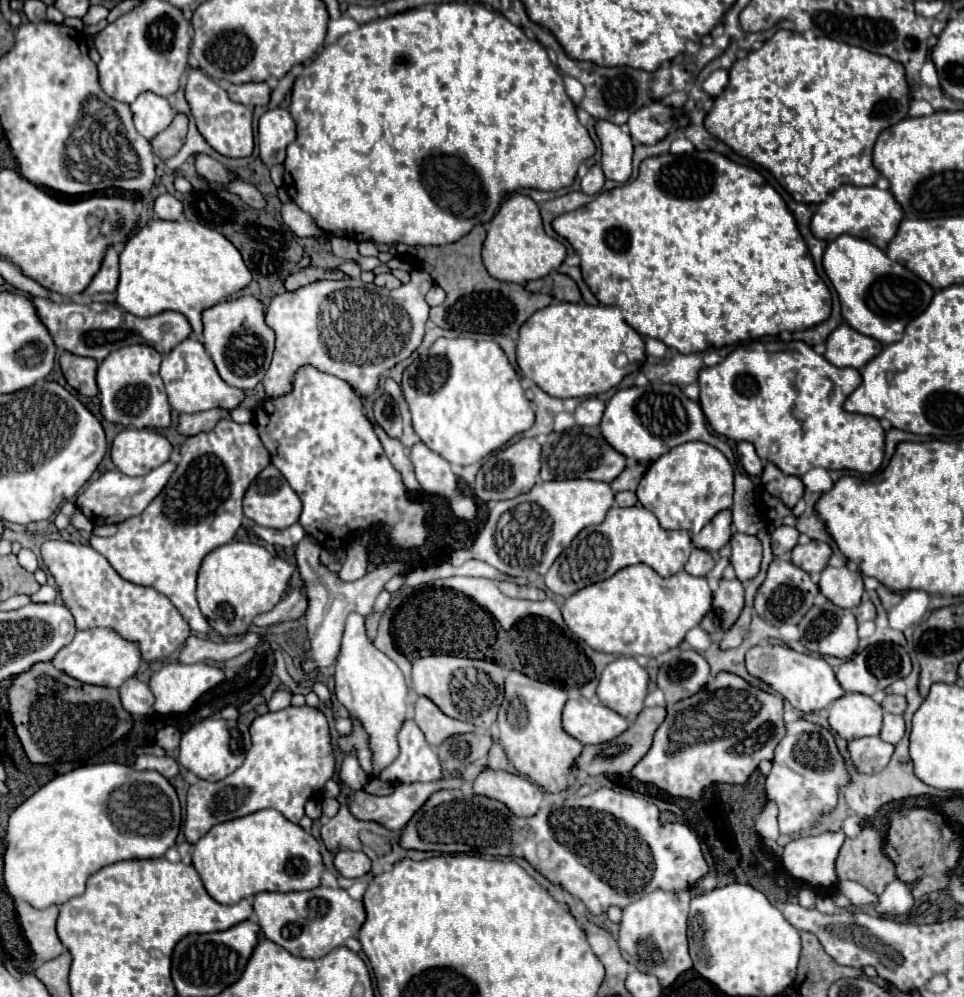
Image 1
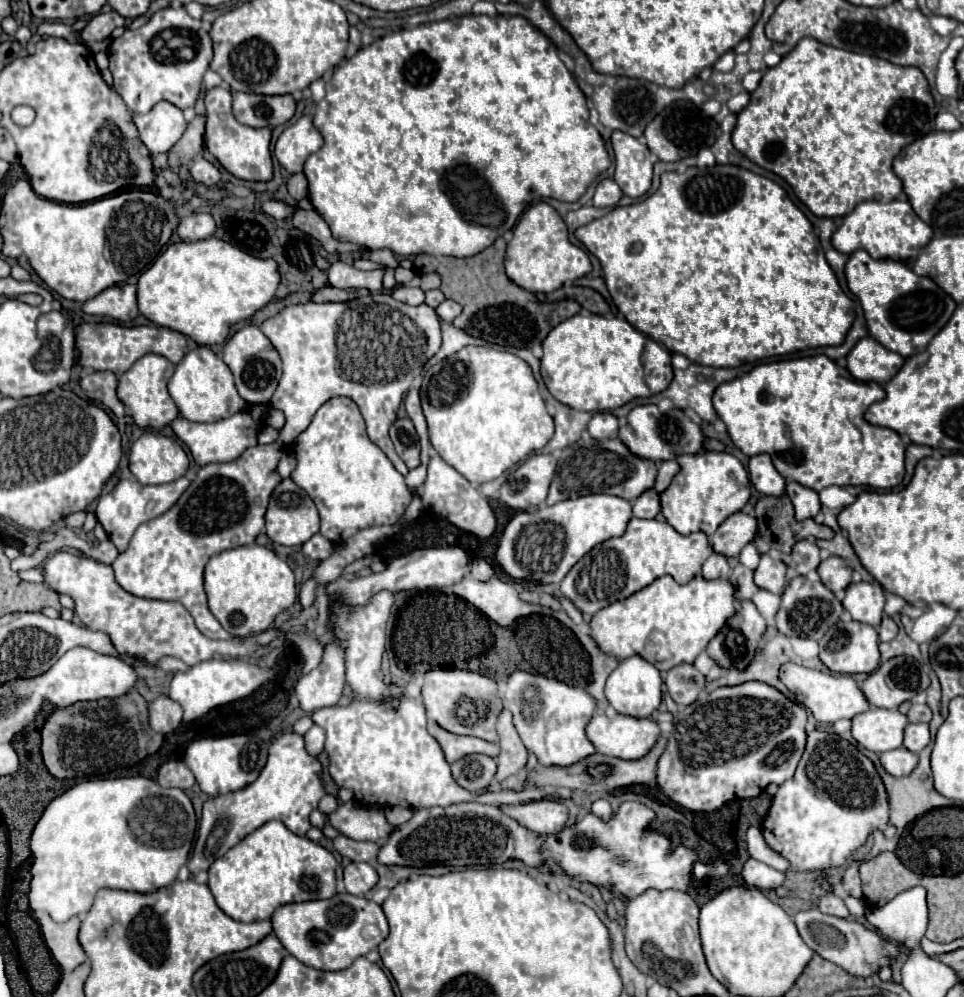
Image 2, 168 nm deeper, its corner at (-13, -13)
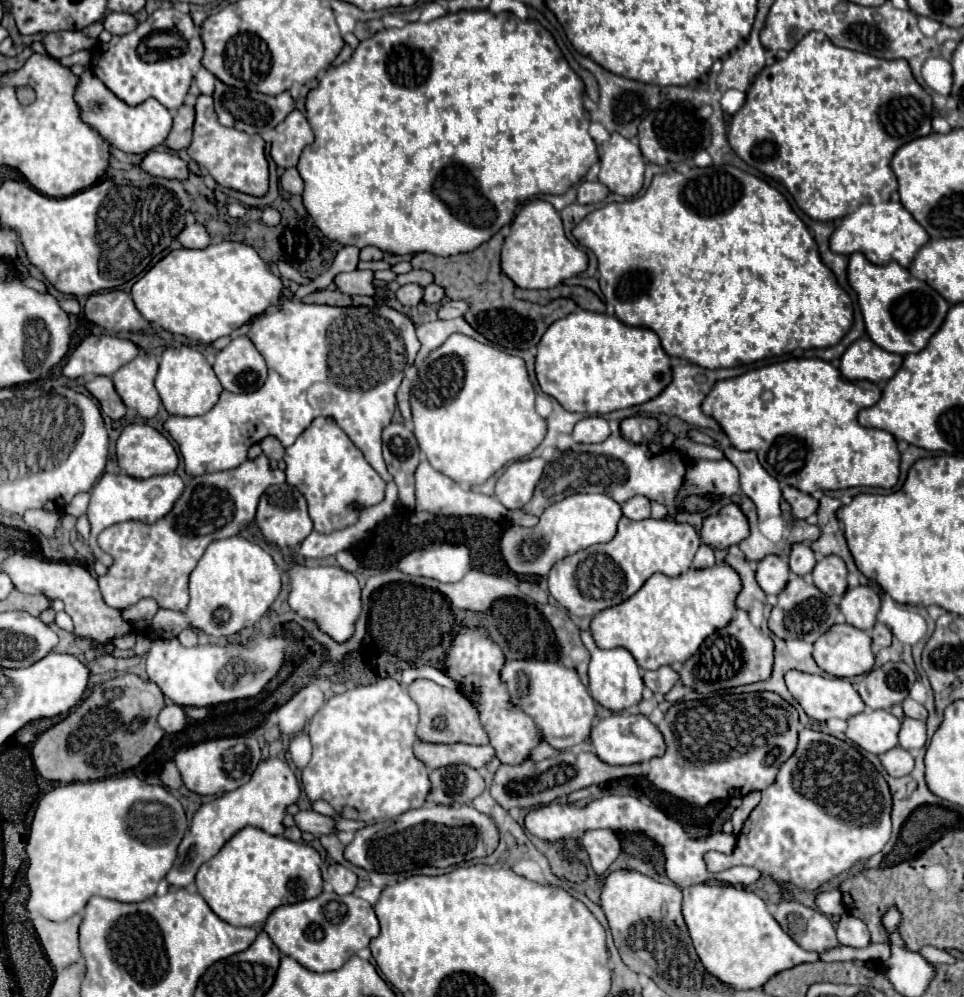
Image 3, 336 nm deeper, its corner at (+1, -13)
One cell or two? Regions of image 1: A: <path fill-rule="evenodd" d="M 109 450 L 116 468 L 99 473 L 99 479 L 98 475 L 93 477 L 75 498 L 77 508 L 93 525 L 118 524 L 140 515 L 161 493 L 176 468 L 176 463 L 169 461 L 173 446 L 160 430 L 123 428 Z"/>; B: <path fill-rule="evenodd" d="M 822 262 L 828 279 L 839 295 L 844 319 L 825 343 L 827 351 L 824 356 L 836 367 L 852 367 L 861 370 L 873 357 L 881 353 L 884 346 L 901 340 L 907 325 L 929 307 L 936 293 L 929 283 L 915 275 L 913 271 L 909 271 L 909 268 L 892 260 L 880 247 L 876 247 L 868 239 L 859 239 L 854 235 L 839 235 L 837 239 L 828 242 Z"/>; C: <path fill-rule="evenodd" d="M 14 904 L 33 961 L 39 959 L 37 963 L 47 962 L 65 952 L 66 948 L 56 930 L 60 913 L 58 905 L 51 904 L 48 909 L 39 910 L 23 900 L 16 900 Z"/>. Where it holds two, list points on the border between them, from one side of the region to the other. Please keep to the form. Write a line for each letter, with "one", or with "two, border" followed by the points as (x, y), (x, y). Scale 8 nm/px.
A: two, border (168, 461), (166, 460), (142, 475), (135, 476), (125, 474), (116, 468)
B: two, border (844, 322), (856, 330), (872, 336), (883, 346)
C: one

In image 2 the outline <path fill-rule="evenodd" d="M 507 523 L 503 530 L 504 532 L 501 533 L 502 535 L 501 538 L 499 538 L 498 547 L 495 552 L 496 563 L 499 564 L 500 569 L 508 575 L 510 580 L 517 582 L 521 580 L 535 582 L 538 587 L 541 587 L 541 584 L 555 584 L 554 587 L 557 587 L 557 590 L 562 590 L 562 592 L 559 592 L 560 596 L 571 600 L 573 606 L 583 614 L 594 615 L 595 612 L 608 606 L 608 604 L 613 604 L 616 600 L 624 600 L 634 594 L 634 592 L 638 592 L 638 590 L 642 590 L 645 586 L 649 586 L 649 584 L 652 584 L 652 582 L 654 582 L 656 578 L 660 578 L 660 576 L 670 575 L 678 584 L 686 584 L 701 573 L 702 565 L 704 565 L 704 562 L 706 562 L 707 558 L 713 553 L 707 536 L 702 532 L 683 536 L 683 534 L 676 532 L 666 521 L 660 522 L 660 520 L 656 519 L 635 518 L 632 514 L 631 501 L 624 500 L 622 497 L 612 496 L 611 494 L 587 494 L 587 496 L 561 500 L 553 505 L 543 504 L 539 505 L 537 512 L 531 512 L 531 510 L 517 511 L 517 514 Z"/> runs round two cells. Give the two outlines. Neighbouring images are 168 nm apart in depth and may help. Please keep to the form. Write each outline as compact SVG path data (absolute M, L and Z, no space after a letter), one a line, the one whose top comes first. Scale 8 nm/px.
M602 493L561 500L553 505L539 505L537 512L517 511L501 533L495 552L496 563L510 580L535 582L538 587L541 587L541 584L555 584L554 587L558 587L571 568L592 548L609 538L622 536L631 518L633 518L631 501Z
M633 517L622 536L601 542L578 560L557 590L562 590L560 596L571 600L578 611L594 615L608 604L649 586L660 576L670 575L678 584L690 582L701 573L702 565L712 553L709 540L702 532L683 536L666 521Z

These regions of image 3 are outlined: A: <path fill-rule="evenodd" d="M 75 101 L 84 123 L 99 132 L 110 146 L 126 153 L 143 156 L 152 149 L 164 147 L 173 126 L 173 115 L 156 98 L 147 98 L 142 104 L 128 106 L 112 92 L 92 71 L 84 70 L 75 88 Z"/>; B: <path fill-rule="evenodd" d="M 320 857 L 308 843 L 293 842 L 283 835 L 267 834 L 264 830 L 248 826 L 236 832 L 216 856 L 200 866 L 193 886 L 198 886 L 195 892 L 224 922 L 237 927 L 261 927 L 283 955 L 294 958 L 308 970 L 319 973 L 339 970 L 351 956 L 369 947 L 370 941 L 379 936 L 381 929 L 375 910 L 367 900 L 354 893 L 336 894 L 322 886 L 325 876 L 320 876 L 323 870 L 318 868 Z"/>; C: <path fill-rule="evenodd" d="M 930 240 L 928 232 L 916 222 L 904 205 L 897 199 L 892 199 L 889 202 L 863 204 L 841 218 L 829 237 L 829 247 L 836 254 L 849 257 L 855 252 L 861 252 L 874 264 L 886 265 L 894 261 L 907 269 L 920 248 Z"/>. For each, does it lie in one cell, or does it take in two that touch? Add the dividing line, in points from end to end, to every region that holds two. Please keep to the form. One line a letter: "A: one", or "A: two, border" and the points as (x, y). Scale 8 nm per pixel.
A: one
B: two, border (325, 889), (309, 899), (276, 907), (260, 926)
C: one

